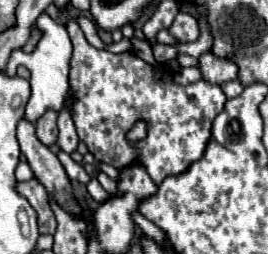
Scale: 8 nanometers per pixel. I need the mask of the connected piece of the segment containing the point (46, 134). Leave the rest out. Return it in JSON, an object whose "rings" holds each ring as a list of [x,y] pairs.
{"rings":[[[49,110],[43,118],[39,118],[35,122],[35,134],[41,140],[41,144],[45,144],[45,146],[55,144],[57,142],[57,134],[59,134],[57,132],[57,112]]]}

